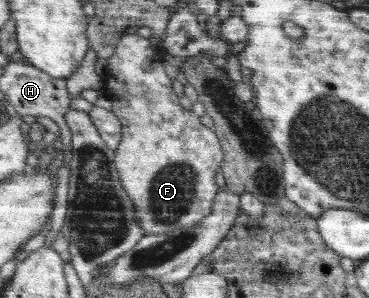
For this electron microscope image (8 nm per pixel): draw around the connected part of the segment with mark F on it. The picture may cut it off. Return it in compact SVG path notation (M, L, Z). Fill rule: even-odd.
M136 33L124 36L113 55L107 59L103 81L106 97L112 101L111 112L122 127L122 139L115 149L115 165L118 167L124 190L135 204L136 222L144 228L144 234L166 232L196 227L208 217L220 191L220 171L224 161L224 149L213 128L204 123L204 115L196 115L192 107L184 107L180 91L176 91L175 65L168 50L156 43L156 39L144 38Z

